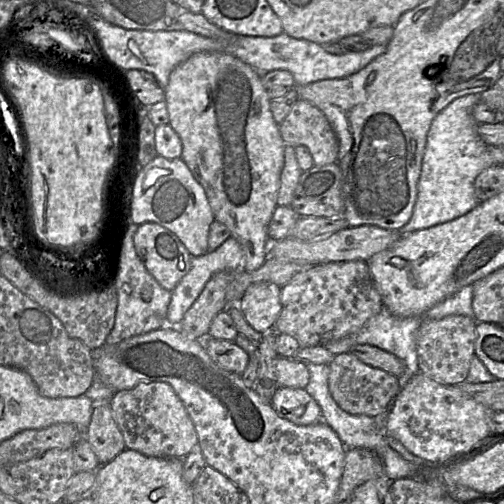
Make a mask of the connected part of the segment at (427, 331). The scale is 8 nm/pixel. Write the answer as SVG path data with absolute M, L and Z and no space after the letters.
M464 315L423 319L416 336L419 371L441 384L456 385L465 381L475 355L476 323L474 318Z

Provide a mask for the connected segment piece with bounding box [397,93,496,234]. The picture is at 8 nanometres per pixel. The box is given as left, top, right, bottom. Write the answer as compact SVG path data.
M472 93L454 99L432 120L427 133L415 205L409 221L397 230L400 234L409 234L420 229L449 222L466 214L479 203L474 192L474 180L482 170L496 164L488 152L488 146L493 145L487 145L480 138L478 133L479 123L473 116L473 107L481 101L480 95L481 93Z

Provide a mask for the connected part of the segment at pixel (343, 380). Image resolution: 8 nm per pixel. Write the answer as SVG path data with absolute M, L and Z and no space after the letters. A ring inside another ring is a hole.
M352 352L334 355L328 365L329 392L337 405L347 413L377 416L393 402L400 390L398 377L363 363Z

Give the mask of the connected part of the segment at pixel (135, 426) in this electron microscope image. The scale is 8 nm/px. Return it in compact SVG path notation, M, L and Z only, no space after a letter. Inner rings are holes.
M144 382L115 392L110 400L113 418L126 448L150 457L184 458L197 447L198 437L182 401L166 382Z

